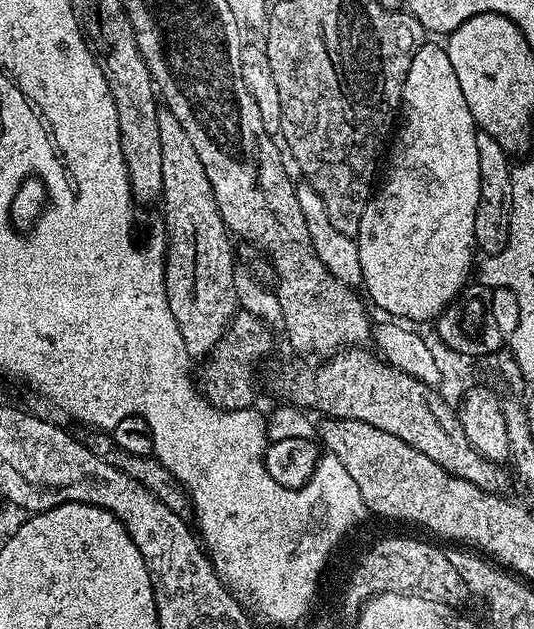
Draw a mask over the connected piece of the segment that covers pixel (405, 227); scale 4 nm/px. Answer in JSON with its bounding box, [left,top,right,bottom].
[356,41,480,324]

